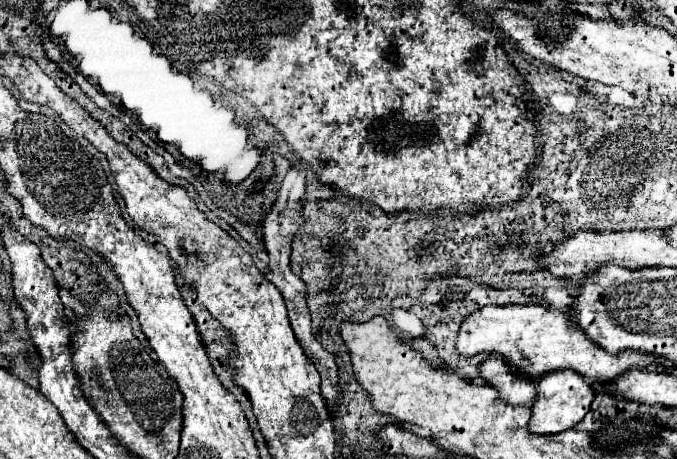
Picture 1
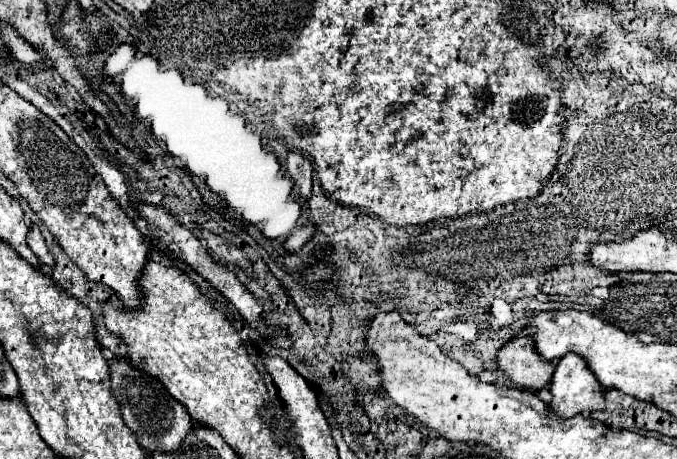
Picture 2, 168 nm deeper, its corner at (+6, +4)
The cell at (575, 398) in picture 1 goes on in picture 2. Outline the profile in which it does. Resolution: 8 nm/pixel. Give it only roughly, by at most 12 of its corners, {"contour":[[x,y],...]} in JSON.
{"contour":[[576,353],[558,361],[550,411],[606,409],[602,385]]}

